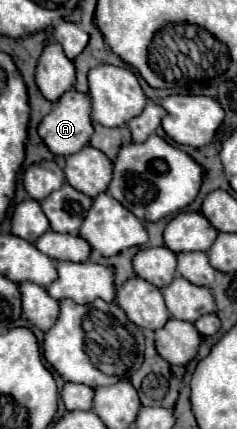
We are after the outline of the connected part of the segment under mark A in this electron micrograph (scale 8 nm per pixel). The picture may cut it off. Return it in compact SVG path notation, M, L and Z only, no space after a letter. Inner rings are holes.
M69 89L53 103L53 111L47 113L39 125L39 135L45 145L61 157L77 153L89 143L93 135L91 101L87 93Z

